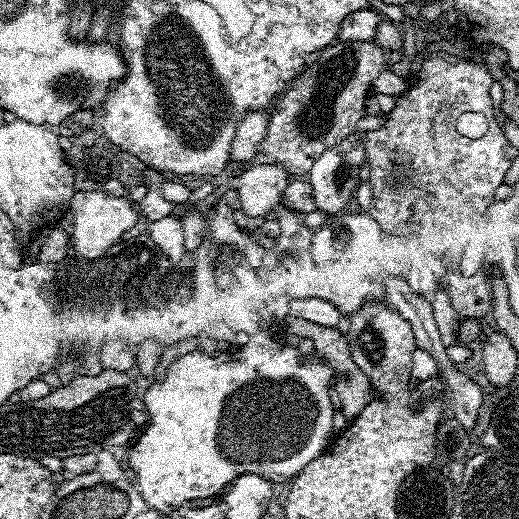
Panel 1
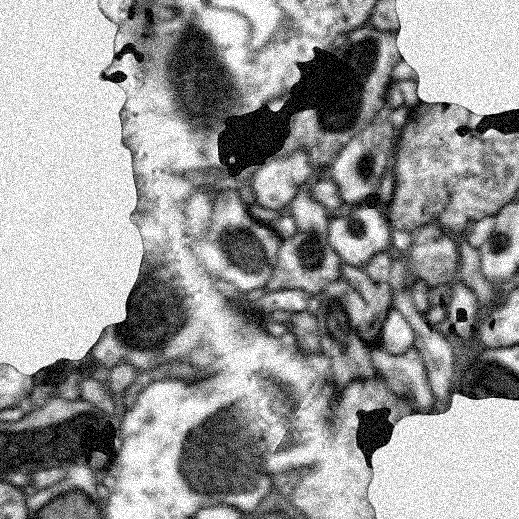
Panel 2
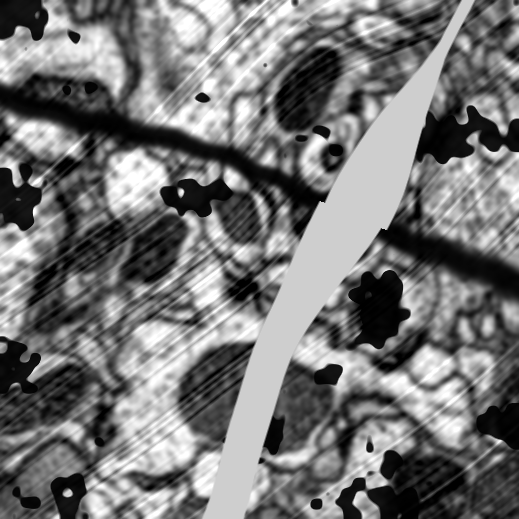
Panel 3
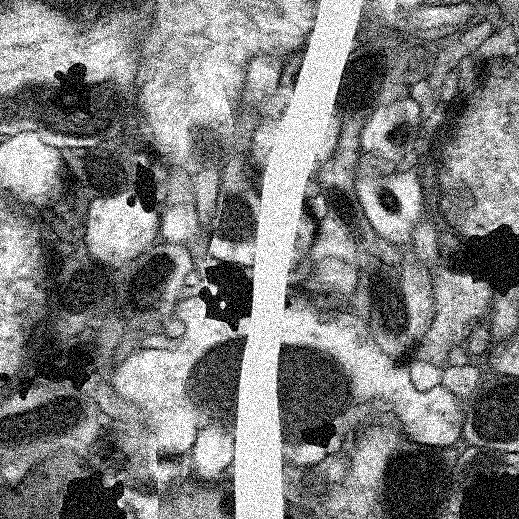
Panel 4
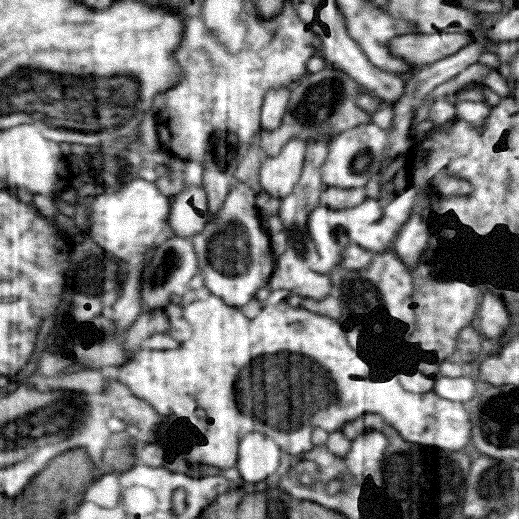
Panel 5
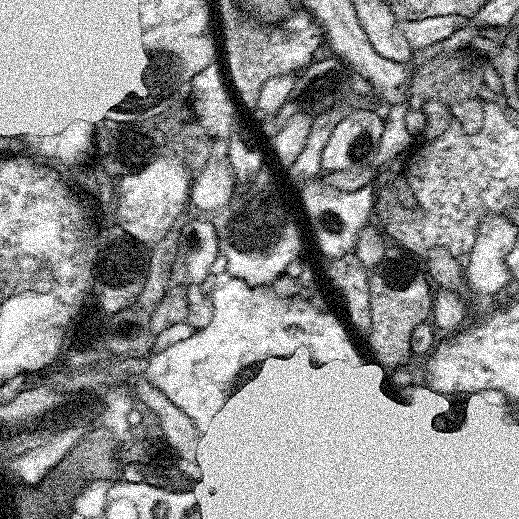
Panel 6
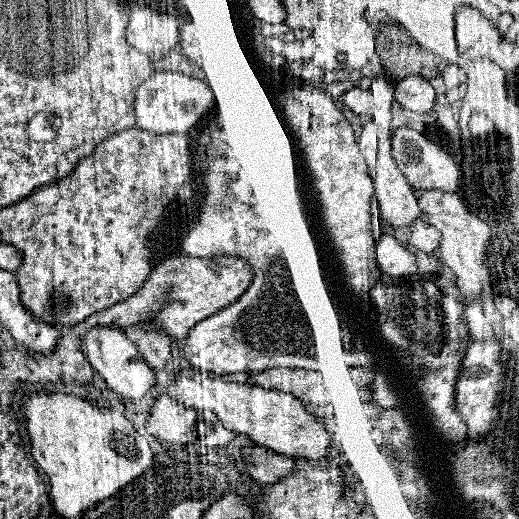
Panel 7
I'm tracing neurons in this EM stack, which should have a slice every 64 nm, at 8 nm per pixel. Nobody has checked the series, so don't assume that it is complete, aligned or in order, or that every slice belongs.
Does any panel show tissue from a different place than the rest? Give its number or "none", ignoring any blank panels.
7

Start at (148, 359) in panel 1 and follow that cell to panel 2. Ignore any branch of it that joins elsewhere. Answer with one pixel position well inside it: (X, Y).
(123, 376)

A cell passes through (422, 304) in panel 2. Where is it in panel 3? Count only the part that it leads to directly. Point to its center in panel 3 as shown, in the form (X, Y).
(466, 334)

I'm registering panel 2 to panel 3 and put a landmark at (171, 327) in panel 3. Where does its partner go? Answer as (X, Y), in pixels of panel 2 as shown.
(183, 383)

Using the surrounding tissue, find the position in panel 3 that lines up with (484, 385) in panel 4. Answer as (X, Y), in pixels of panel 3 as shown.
(503, 373)

